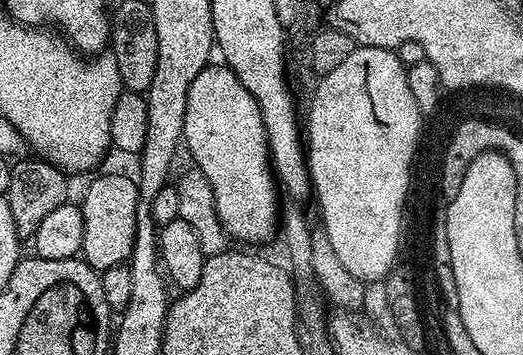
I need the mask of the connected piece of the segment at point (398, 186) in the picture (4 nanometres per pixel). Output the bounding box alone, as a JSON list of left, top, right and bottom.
[305,46,421,282]

